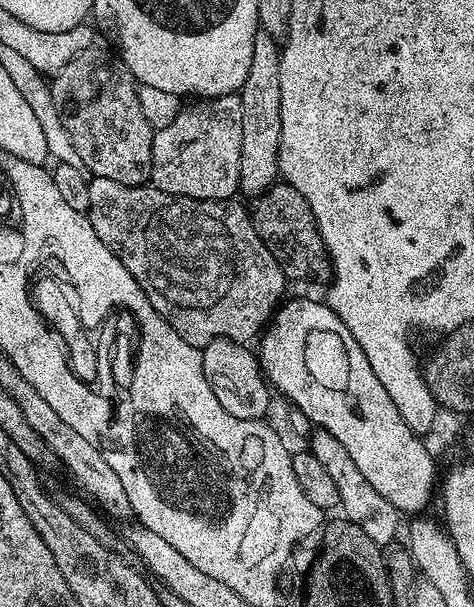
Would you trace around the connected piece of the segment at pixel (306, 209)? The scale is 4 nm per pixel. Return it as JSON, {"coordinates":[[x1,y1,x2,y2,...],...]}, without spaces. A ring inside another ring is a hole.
{"coordinates":[[276,183,254,205,253,220,257,235,265,247,269,247,273,259,277,259,284,277,291,281,307,281,313,277,327,279,332,276,331,257,319,234,313,211,301,191,286,183]]}

